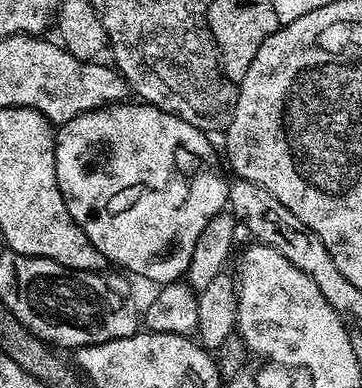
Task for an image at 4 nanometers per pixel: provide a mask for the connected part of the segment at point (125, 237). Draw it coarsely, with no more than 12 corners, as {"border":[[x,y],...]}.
{"border":[[148,104],[56,131],[67,212],[176,282],[226,209],[206,131]]}

